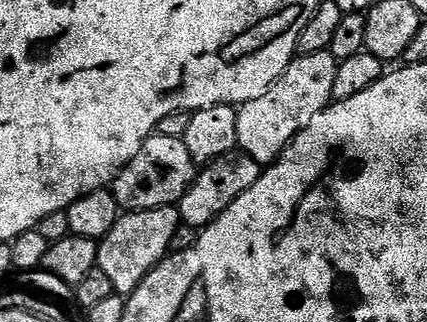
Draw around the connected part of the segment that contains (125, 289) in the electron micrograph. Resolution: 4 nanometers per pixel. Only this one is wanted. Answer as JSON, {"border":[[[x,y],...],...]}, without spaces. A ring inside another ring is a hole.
{"border":[[[161,206],[151,210],[131,210],[119,217],[112,232],[108,232],[108,236],[104,236],[98,242],[97,269],[102,270],[104,276],[108,276],[108,280],[112,280],[115,294],[129,296],[134,293],[134,289],[162,263],[163,258],[171,253],[172,236],[176,236],[176,228],[180,225],[182,225],[182,218],[174,206]]]}

